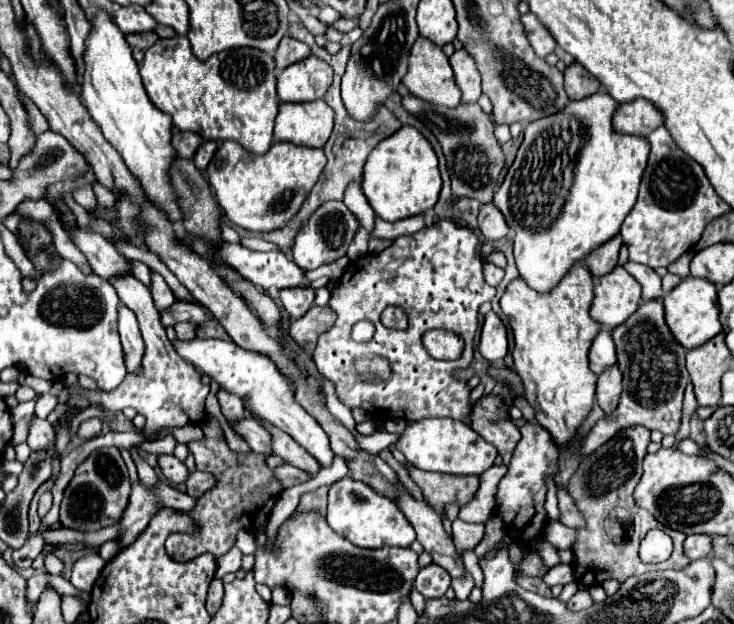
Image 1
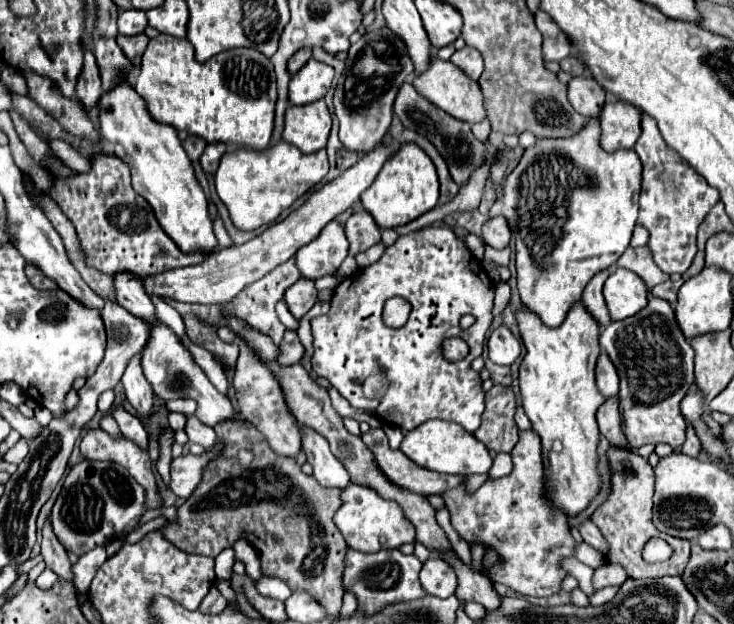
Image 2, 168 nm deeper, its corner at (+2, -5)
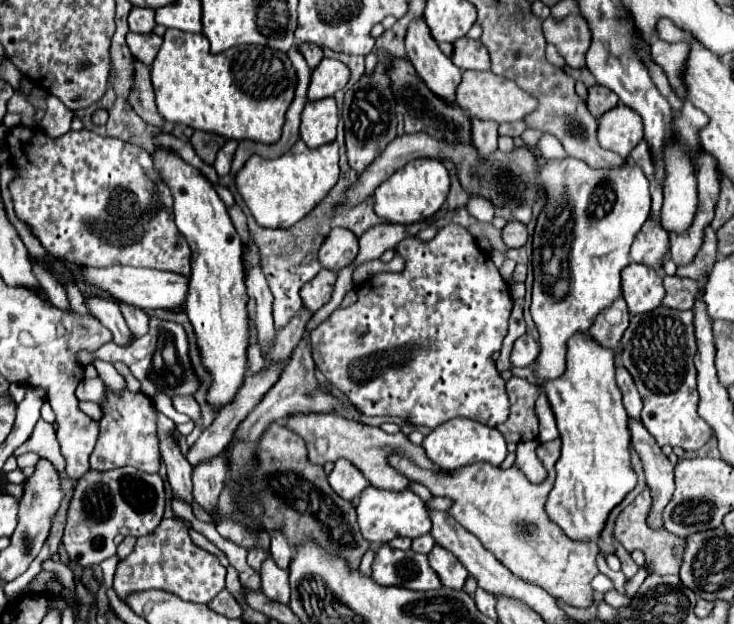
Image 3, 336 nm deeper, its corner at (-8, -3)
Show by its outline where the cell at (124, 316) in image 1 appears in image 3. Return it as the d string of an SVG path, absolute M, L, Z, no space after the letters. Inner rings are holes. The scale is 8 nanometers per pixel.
M155 410L157 416L157 436L159 436L159 450L161 450L161 460L167 466L167 478L173 488L173 494L193 502L191 498L191 464L187 458L181 454L177 438L175 438L175 424L169 420L163 412Z

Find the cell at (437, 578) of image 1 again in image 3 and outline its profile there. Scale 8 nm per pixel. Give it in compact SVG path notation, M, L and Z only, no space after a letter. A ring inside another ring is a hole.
M435 546L429 554L429 566L437 572L441 584L445 588L453 588L453 590L461 590L469 572L465 570L465 566L445 548Z

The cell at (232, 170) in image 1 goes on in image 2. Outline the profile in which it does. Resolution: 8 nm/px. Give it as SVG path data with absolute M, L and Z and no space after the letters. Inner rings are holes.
M279 142L269 150L255 152L237 148L221 158L215 174L215 188L219 198L225 202L231 220L241 230L255 230L271 224L285 208L289 208L299 196L311 190L329 172L325 150L303 154L299 148Z

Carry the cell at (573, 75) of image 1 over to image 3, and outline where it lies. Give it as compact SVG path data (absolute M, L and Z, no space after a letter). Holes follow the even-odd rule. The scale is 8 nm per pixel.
M595 84L595 86L591 86L589 92L587 92L587 108L589 108L589 112L591 112L595 118L601 118L607 110L615 108L617 102L619 102L617 94L615 94L613 90L605 88L605 86Z

